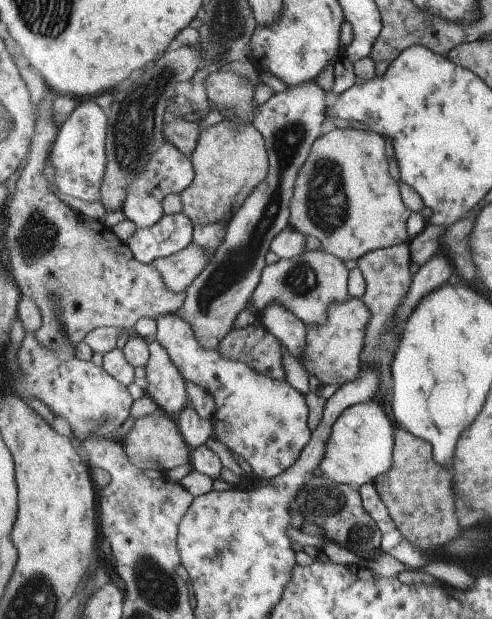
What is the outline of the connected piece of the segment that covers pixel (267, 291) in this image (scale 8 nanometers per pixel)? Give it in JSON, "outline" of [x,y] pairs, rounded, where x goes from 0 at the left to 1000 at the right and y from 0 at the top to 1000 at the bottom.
{"outline":[[[654,401],[616,405],[596,417],[567,418],[535,436],[535,452],[510,478],[518,501],[537,502],[555,489],[571,489],[600,506],[622,525],[663,522],[667,498],[681,486],[713,483],[705,465],[709,439],[701,422]]]}

